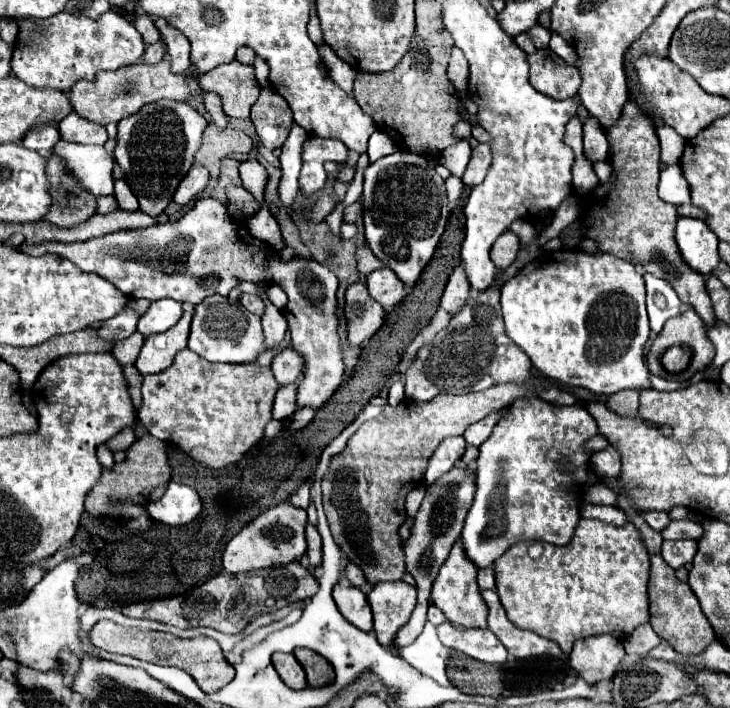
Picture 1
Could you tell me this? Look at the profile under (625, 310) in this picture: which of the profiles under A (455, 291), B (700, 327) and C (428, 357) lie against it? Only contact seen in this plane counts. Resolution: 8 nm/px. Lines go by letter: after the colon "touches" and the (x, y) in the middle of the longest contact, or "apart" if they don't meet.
A: apart
B: touches (646, 364)
C: touches (511, 338)

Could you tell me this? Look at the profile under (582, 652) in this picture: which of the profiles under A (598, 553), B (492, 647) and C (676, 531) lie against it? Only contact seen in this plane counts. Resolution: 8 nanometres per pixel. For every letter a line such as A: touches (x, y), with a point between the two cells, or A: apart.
A: touches (592, 636)
B: apart
C: apart

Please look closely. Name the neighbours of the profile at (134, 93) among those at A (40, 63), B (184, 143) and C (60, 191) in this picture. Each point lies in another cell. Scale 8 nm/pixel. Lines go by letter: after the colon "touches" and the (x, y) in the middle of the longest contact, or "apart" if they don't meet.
A: touches (100, 72)
B: touches (146, 104)
C: apart

